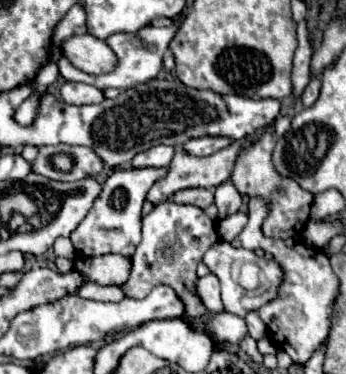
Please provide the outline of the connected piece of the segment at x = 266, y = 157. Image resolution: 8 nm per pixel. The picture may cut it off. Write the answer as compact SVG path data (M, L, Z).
M266 132L258 138L258 142L254 146L240 152L230 180L234 182L234 186L238 188L238 192L242 196L264 196L264 200L268 200L268 204L272 204L272 212L264 220L262 232L264 232L264 236L286 240L286 238L298 238L302 234L302 230L308 222L308 216L310 216L310 204L312 204L314 196L308 190L302 190L298 182L294 182L288 176L282 176L274 168L272 152L274 152L276 142L278 142L278 136L274 132Z

